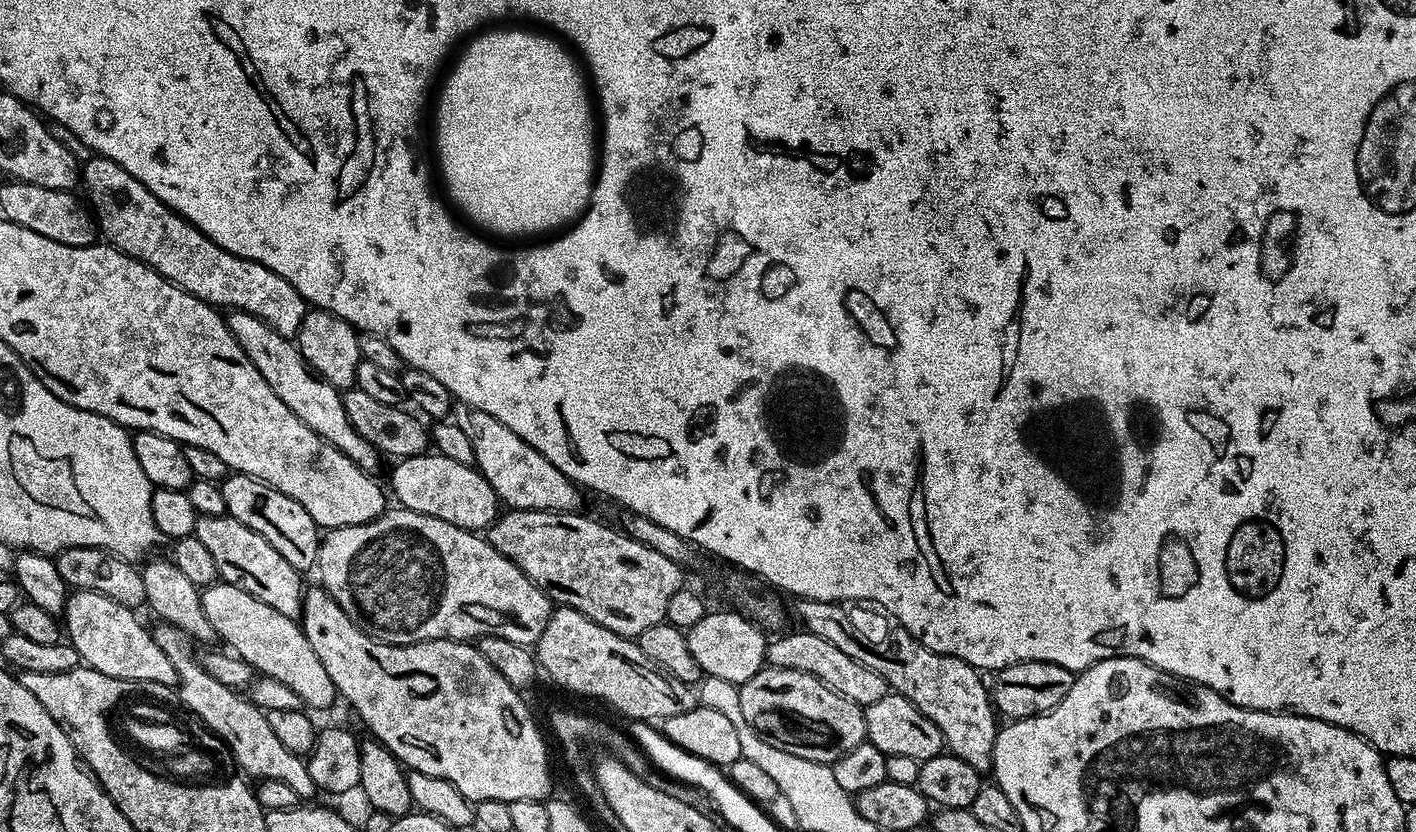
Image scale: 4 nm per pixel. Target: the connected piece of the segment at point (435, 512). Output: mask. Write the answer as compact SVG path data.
M439 454L405 456L397 459L395 464L392 492L403 507L418 514L442 518L442 522L450 522L474 533L487 530L497 520L502 505L496 499L496 491L473 465L454 462Z

